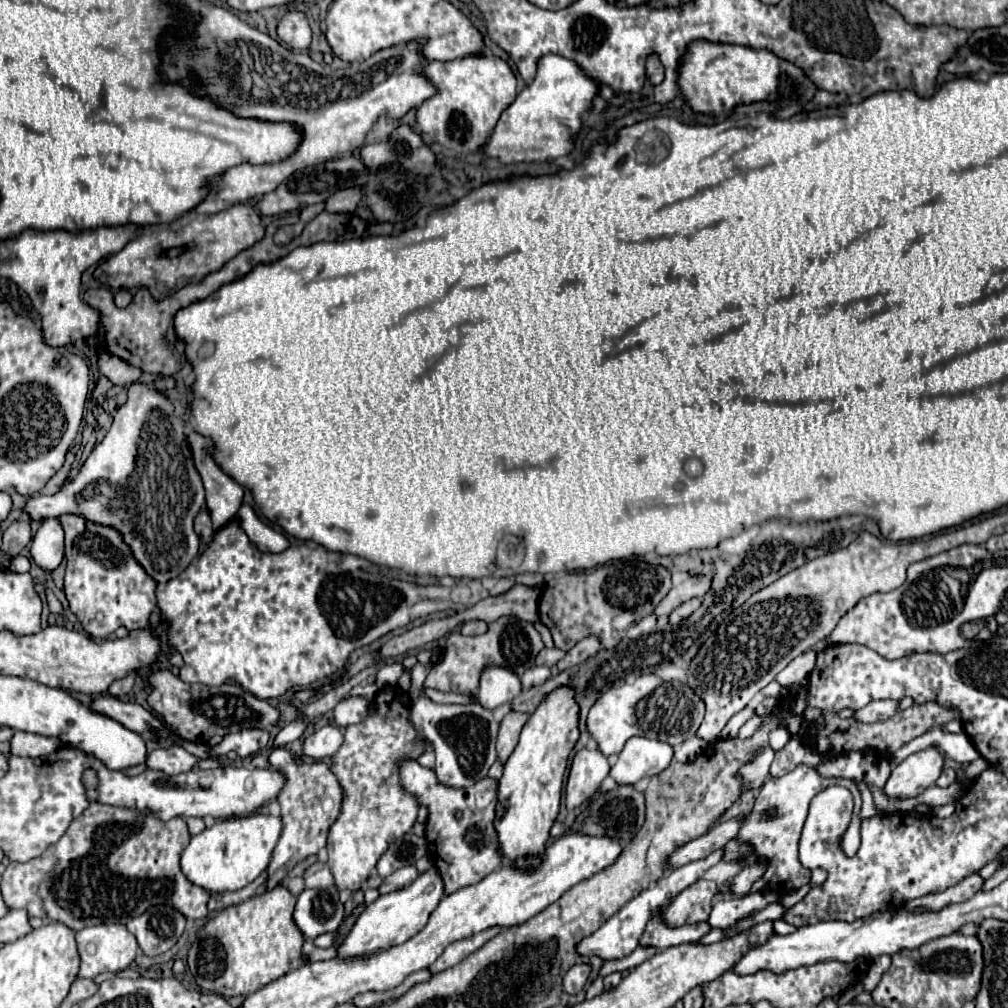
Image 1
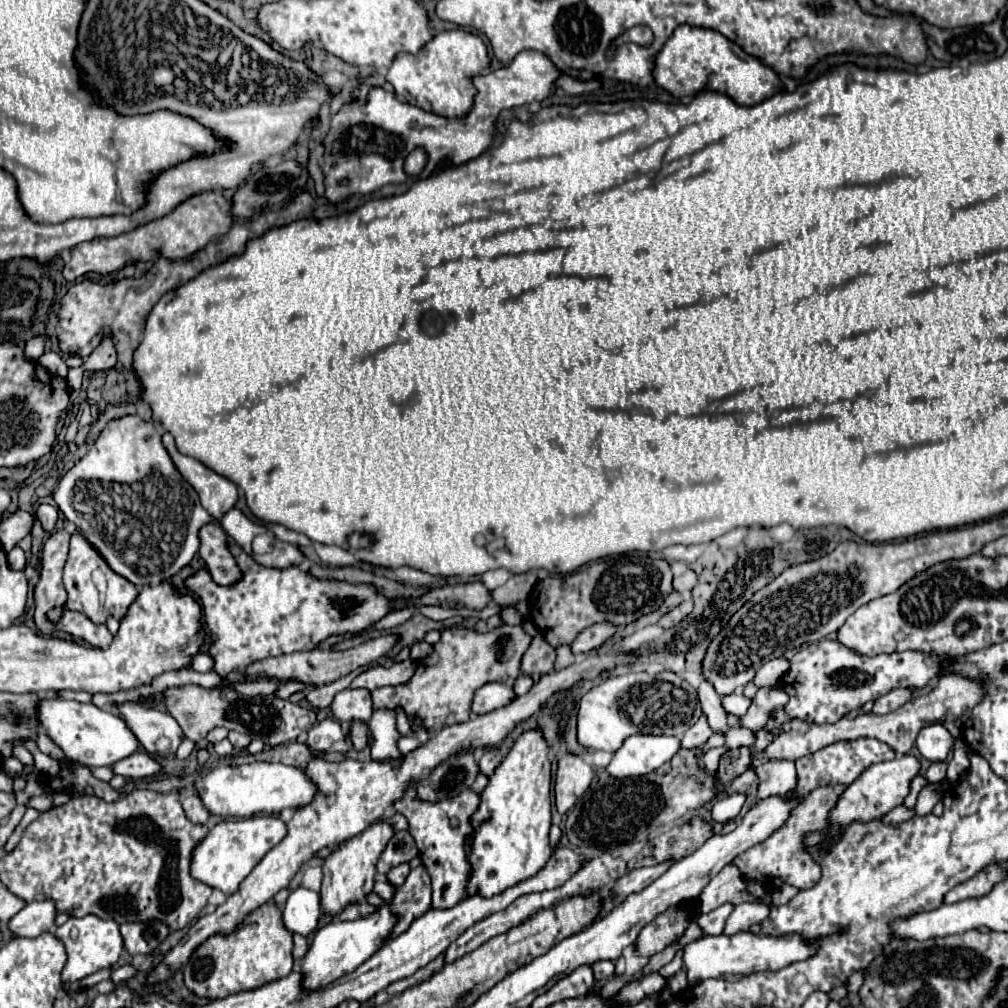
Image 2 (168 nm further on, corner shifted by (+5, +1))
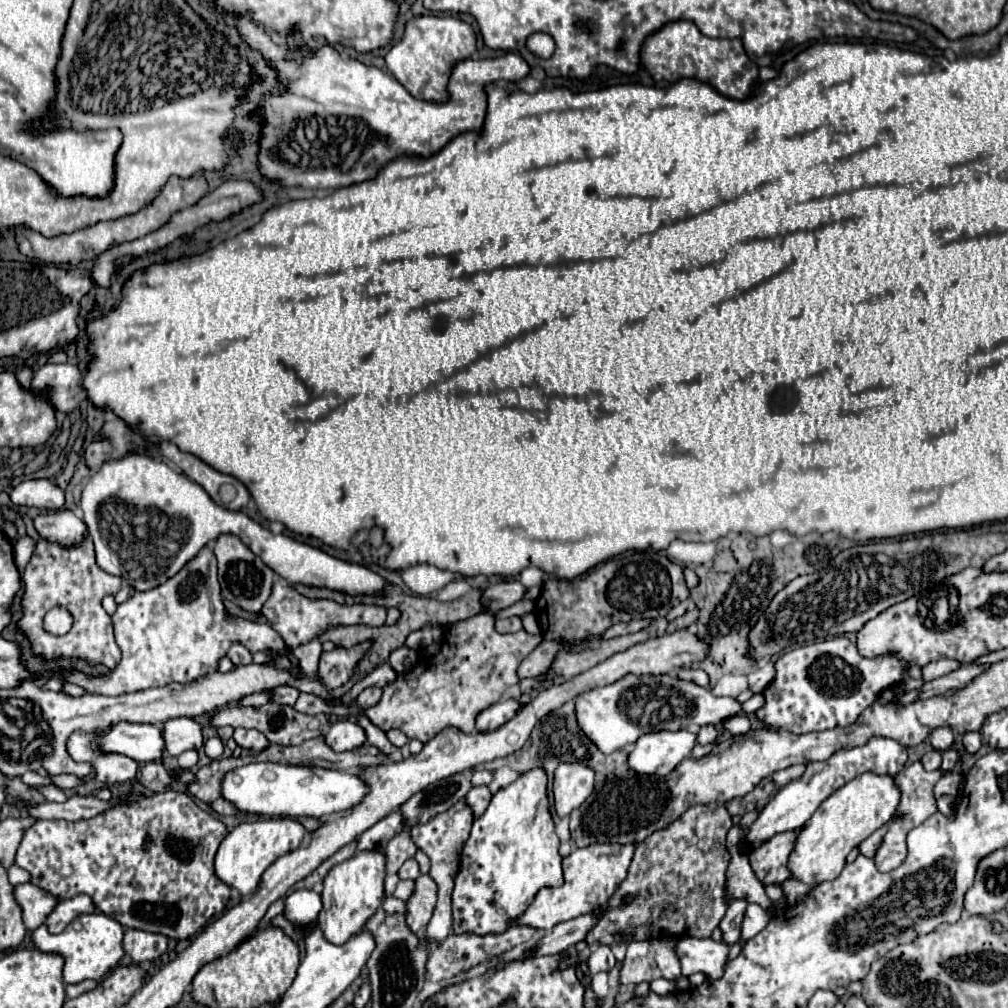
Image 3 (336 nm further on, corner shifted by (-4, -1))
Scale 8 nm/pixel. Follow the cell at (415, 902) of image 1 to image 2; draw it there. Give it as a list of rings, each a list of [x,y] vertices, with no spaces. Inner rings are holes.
[[[386,904],[378,908],[372,916],[358,918],[354,922],[340,922],[340,920],[334,922],[332,920],[320,930],[316,930],[314,940],[300,962],[302,988],[312,992],[312,990],[324,988],[326,984],[332,984],[334,980],[354,972],[354,968],[366,962],[374,952],[378,952],[378,948],[382,946],[382,940],[392,932],[394,924],[396,924],[396,916],[390,912],[390,906]]]

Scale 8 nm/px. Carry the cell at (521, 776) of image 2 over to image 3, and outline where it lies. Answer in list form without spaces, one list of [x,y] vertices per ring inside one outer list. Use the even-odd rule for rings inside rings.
[[[537,768],[523,772],[515,782],[499,788],[497,794],[493,794],[491,798],[489,808],[473,822],[471,836],[461,852],[459,874],[455,876],[453,928],[457,934],[499,934],[507,928],[507,918],[515,918],[515,914],[521,914],[527,908],[527,902],[531,902],[531,898],[539,892],[539,888],[559,884],[563,884],[563,872],[559,838],[555,834],[555,824],[547,798],[547,772]]]

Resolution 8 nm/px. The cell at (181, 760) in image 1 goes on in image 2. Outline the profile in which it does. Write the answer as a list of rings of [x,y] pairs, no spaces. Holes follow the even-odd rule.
[[[136,752],[130,758],[118,760],[118,764],[112,764],[110,770],[118,776],[130,776],[130,778],[142,778],[142,776],[152,776],[160,770],[158,762],[152,760],[148,754],[144,752]]]

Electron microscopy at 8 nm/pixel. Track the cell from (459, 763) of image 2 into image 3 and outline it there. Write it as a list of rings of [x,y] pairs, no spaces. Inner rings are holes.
[[[465,772],[453,774],[451,778],[427,786],[425,790],[411,796],[401,806],[407,828],[411,828],[413,824],[423,824],[431,820],[435,814],[449,810],[453,804],[463,800],[469,790],[471,790],[471,780]]]

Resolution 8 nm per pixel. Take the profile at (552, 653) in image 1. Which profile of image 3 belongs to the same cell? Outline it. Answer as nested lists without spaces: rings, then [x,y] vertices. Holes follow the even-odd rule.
[[[543,640],[519,666],[519,678],[537,678],[549,672],[553,662],[557,660],[557,654],[561,650],[561,644],[555,640]]]

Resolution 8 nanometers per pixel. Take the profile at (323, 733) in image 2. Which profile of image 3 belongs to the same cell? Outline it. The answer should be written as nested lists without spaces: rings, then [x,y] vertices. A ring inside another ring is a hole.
[[[337,720],[323,738],[335,752],[347,752],[359,748],[365,742],[365,730],[351,720]]]

